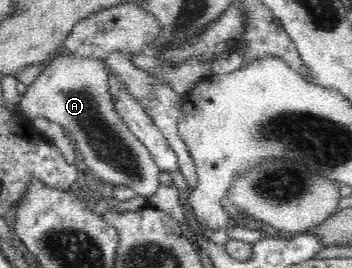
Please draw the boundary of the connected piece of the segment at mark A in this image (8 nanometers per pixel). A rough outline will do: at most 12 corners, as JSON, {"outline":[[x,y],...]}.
{"outline":[[61,51],[20,112],[60,124],[108,188],[161,170],[118,116],[104,59]]}

